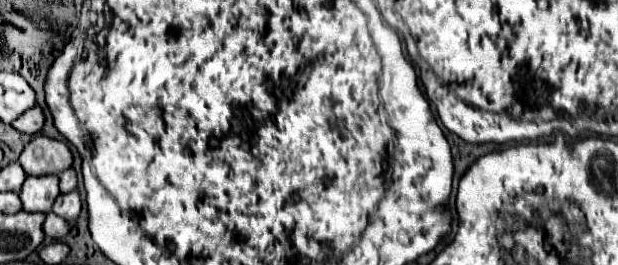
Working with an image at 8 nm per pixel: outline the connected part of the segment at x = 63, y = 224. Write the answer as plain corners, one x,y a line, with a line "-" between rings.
49,212
47,214
47,220
43,224
43,230
49,238
63,238
65,234
69,234
69,230
73,228
73,222
69,220
61,220
61,216

